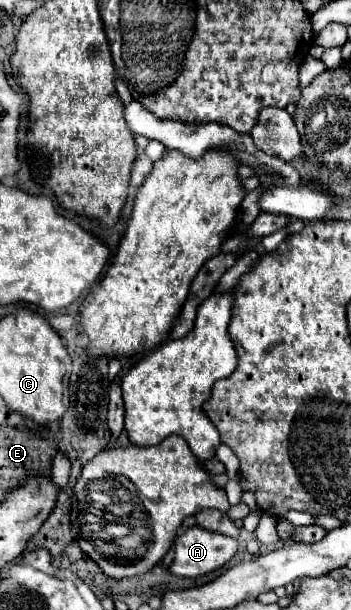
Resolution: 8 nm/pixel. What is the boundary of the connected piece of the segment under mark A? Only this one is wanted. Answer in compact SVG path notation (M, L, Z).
M190 527L176 537L176 555L168 571L178 577L200 577L228 563L236 551L236 539L202 531L202 527Z

